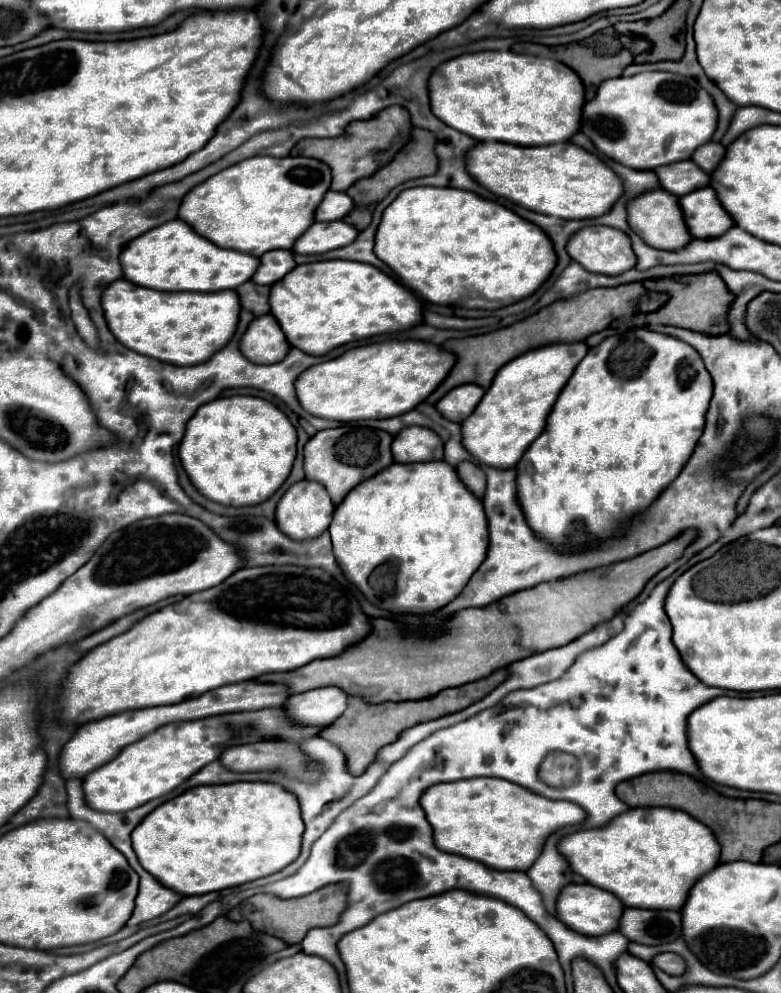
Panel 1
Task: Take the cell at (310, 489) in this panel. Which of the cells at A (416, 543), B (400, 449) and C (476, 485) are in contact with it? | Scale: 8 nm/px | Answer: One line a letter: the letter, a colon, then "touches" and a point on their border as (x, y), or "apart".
A: touches (332, 518)
B: apart
C: apart

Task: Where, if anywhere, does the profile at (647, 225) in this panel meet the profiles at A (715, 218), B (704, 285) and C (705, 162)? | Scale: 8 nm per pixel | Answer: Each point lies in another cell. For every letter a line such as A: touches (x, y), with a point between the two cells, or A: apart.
A: touches (685, 220)
B: apart
C: apart

